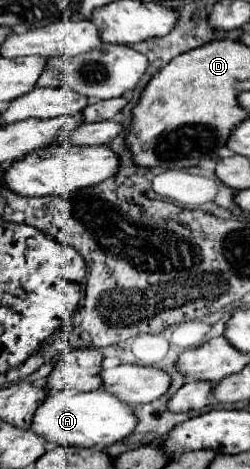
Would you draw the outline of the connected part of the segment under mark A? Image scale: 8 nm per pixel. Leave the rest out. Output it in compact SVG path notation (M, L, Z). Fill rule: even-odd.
M104 389L68 395L64 391L50 393L44 403L36 409L30 431L44 437L52 445L66 447L98 447L106 449L108 445L128 437L136 427L136 415L130 405L124 405L120 399L112 397Z

